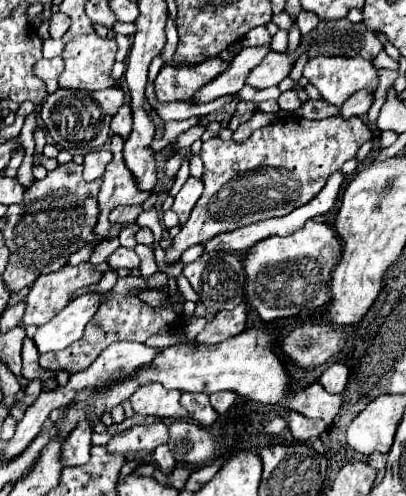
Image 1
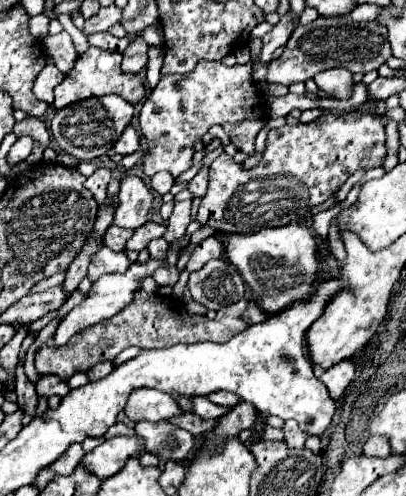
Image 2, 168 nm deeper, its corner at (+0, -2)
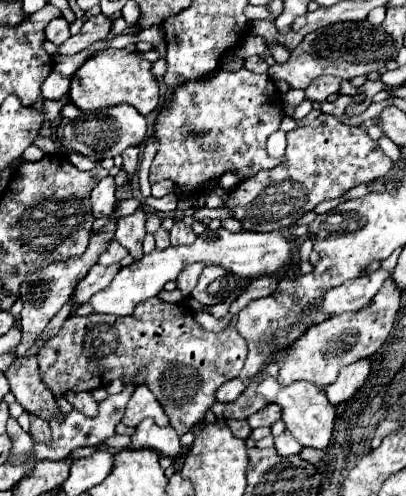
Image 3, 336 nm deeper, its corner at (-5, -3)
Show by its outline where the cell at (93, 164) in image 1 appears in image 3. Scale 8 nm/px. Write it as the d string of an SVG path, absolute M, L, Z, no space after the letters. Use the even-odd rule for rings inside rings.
M104 177L94 189L92 189L92 211L94 217L106 217L112 213L116 205L116 195L114 195L114 179Z

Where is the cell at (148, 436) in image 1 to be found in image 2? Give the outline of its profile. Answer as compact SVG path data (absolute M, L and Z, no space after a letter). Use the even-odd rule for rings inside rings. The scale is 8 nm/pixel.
M119 436L99 444L95 450L85 454L79 464L83 464L85 470L91 470L91 474L103 480L119 472L127 458L141 452L143 452L143 440L139 436L131 436L131 438Z

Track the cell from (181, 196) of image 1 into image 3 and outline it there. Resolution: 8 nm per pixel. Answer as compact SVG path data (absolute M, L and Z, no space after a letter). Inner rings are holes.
M176 221L174 227L170 229L170 243L172 245L192 245L196 241L196 235L192 227L184 221Z

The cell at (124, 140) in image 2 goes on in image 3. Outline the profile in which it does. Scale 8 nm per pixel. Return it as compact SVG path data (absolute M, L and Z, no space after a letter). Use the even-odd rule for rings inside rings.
M128 147L124 153L122 153L122 159L124 159L124 171L128 173L128 177L134 175L134 171L138 169L138 163L140 163L140 151L138 147Z

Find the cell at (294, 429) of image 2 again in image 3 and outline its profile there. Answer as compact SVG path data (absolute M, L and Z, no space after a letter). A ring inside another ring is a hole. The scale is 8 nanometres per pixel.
M282 433L280 437L274 439L276 441L276 451L284 457L290 457L290 455L298 455L302 451L302 445L290 435L290 433Z

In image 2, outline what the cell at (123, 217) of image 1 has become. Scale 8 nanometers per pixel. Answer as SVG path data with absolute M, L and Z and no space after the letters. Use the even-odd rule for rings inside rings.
M109 226L107 234L103 236L103 244L109 246L115 252L123 252L127 240L133 236L133 230L125 230L125 228L117 228L117 226Z

